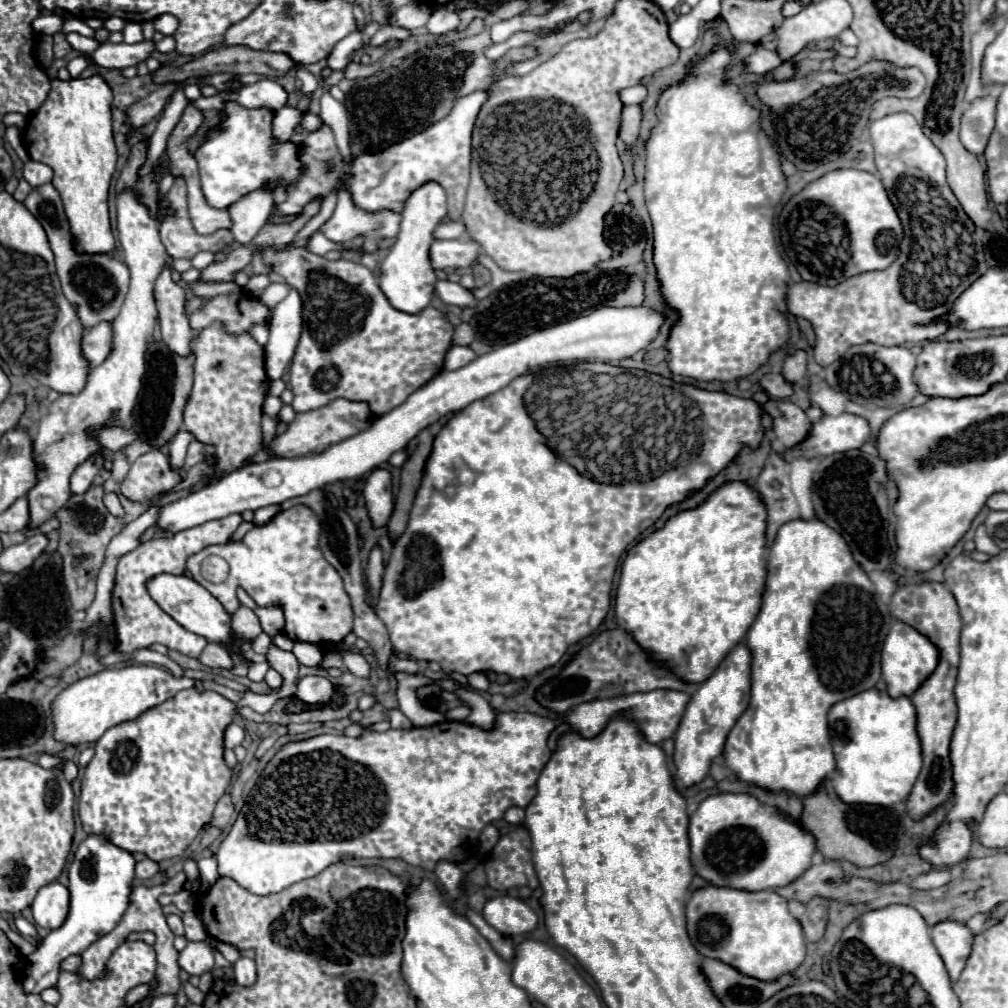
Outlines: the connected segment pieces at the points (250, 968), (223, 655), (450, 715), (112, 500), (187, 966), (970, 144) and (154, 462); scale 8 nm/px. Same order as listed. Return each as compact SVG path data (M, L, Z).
M240 957L234 965L234 981L240 987L252 987L256 983L256 965L252 959Z
M208 643L206 645L206 649L200 655L200 661L206 667L222 667L222 669L230 669L232 663L234 663L232 661L232 655L224 647L220 647L216 643Z
M461 705L449 710L446 714L446 720L463 722L470 714L471 709L467 705Z
M106 493L106 495L104 495L104 505L106 505L106 509L108 509L112 515L116 515L116 517L122 517L122 515L124 515L124 509L122 509L120 499L118 499L116 493Z
M206 941L188 943L180 951L178 963L186 973L202 977L204 973L210 973L214 969L214 953L212 953L212 949L210 949L210 945Z
M990 95L974 99L970 107L964 111L960 125L960 141L970 153L974 155L984 153L988 137L994 129L994 117L996 117L996 99Z
M160 449L140 455L122 483L122 493L132 501L150 501L154 495L172 489L180 475L170 469L168 457Z

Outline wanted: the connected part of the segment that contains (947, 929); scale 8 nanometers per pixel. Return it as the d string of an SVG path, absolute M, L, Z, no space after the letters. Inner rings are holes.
M944 921L930 929L932 943L936 945L940 957L946 963L946 969L950 973L950 979L956 981L966 965L966 959L972 949L972 933L966 925Z

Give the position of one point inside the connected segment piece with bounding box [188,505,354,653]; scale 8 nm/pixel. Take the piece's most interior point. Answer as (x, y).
(279, 563)

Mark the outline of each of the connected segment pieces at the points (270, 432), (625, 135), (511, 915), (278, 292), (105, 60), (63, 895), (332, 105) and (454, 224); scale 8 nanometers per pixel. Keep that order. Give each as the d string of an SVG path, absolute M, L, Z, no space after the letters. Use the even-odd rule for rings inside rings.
M268 415L262 417L262 435L264 435L264 445L270 445L270 441L276 437L276 421L270 419Z
M628 105L622 113L622 129L620 129L620 139L628 147L632 147L636 143L640 123L642 123L642 107L640 105Z
M504 895L490 899L484 905L484 919L488 925L504 935L528 935L538 927L538 915L522 899Z
M272 283L268 285L268 289L264 291L264 295L260 297L260 301L268 307L268 309L274 309L286 295L288 295L290 287L284 285L284 283Z
M102 43L94 53L88 57L92 59L94 65L104 67L104 69L126 69L130 65L138 65L140 61L146 61L148 55L154 51L154 43L136 43L136 45L126 45L126 43Z
M62 883L44 885L32 903L32 915L40 927L60 927L68 915L68 889Z
M338 71L338 73L332 73L330 77L324 79L322 83L322 111L320 111L320 117L326 125L332 127L334 131L334 137L336 137L336 145L344 157L346 163L350 163L352 159L352 153L350 153L350 143L348 143L348 115L346 115L346 107L342 103L338 103L332 95L330 95L330 87L332 85L338 85L338 81L344 79L344 73Z
M446 221L434 231L434 237L436 239L458 239L464 235L464 231L466 229L464 229L462 221Z

